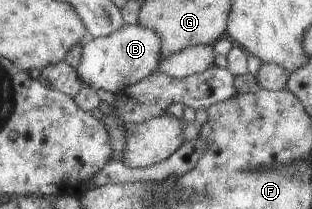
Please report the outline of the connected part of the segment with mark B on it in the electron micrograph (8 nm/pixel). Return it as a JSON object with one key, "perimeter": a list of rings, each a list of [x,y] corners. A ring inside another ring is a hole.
{"perimeter":[[[122,24],[120,29],[105,36],[91,38],[81,47],[81,59],[75,69],[79,80],[84,86],[93,90],[110,92],[113,95],[120,93],[130,84],[156,71],[162,60],[161,38],[150,28],[138,24]]]}

